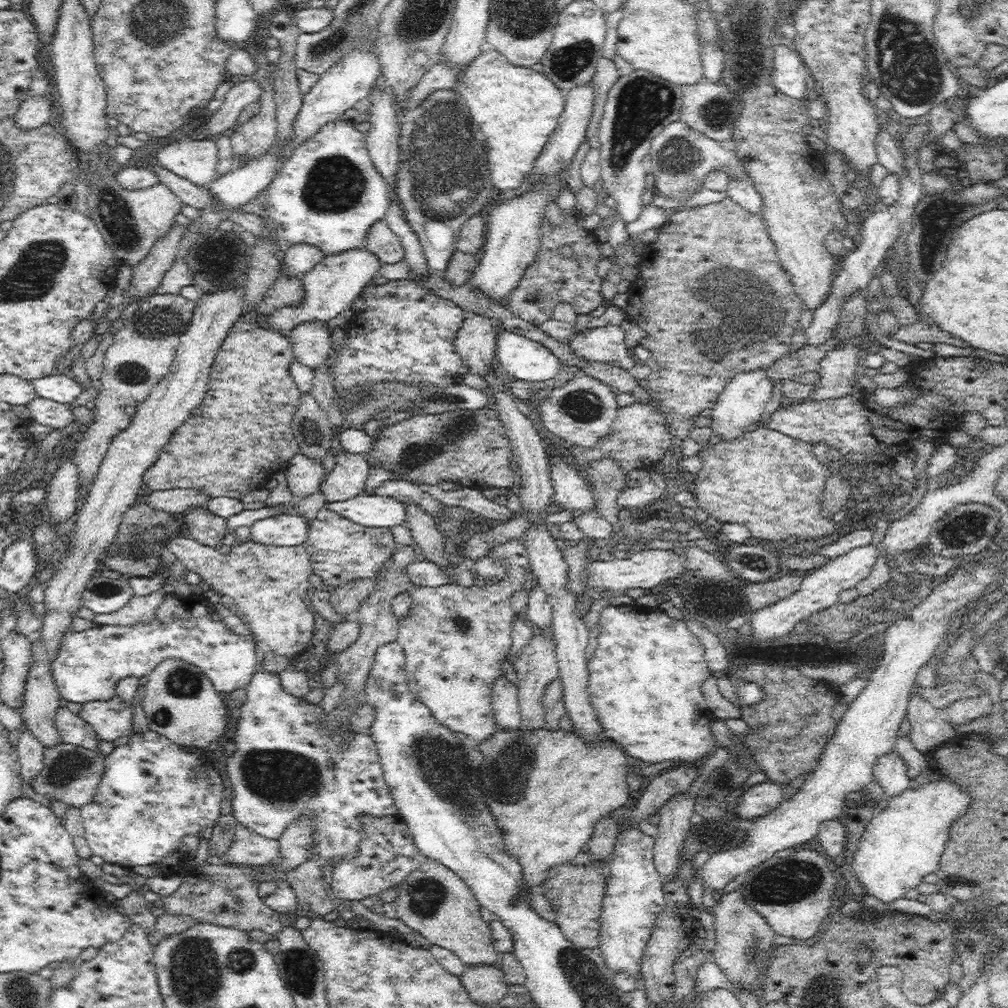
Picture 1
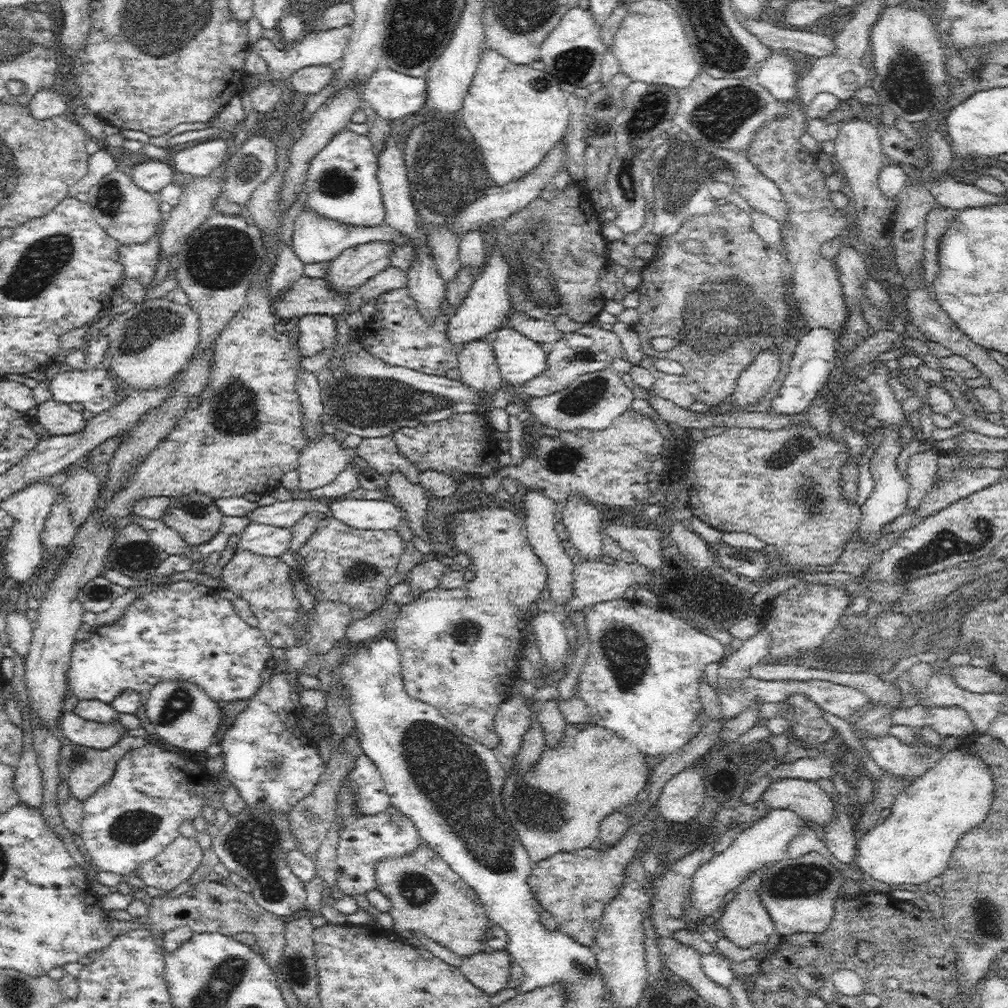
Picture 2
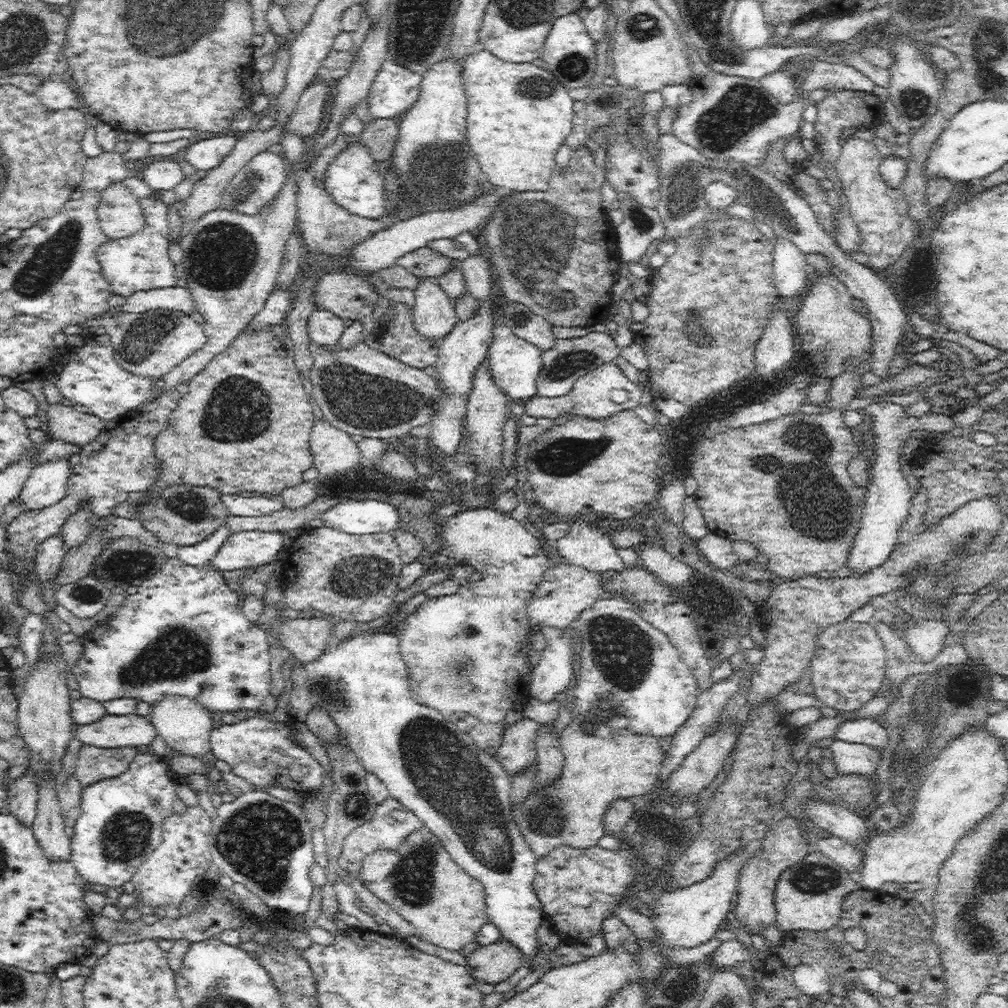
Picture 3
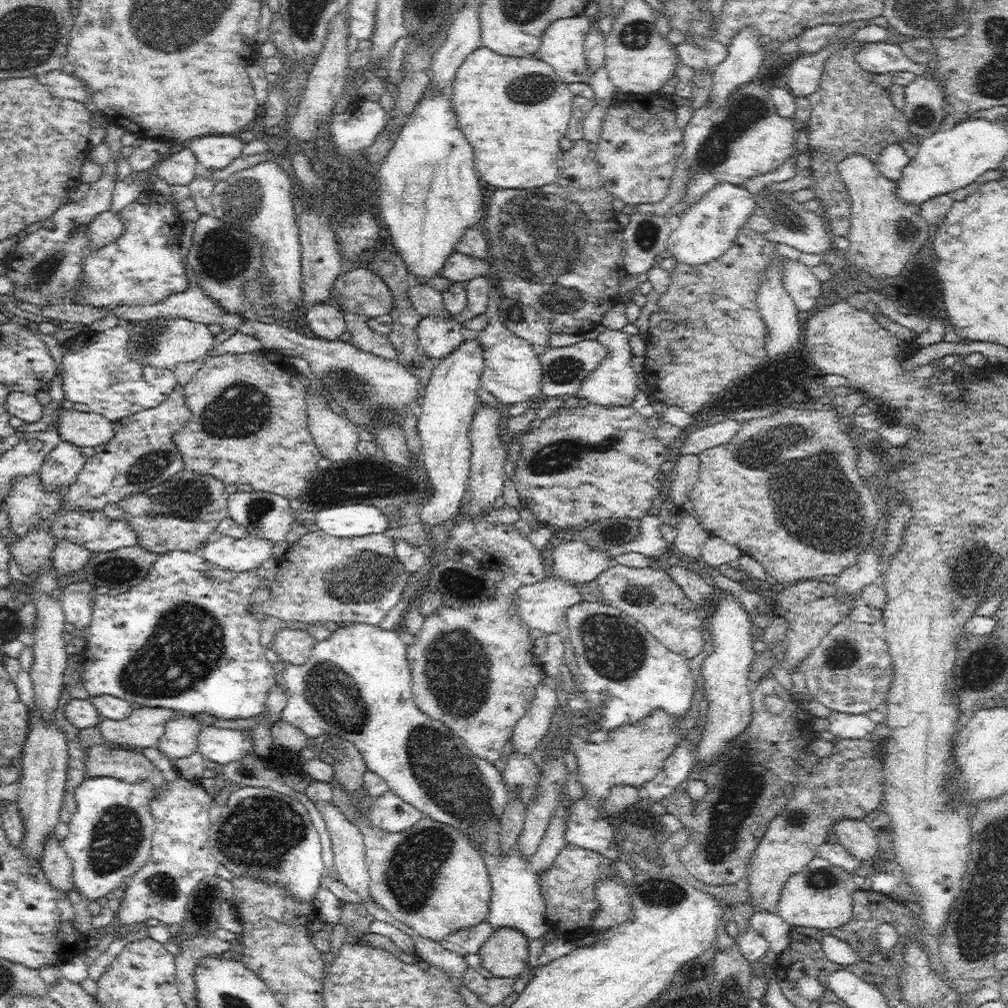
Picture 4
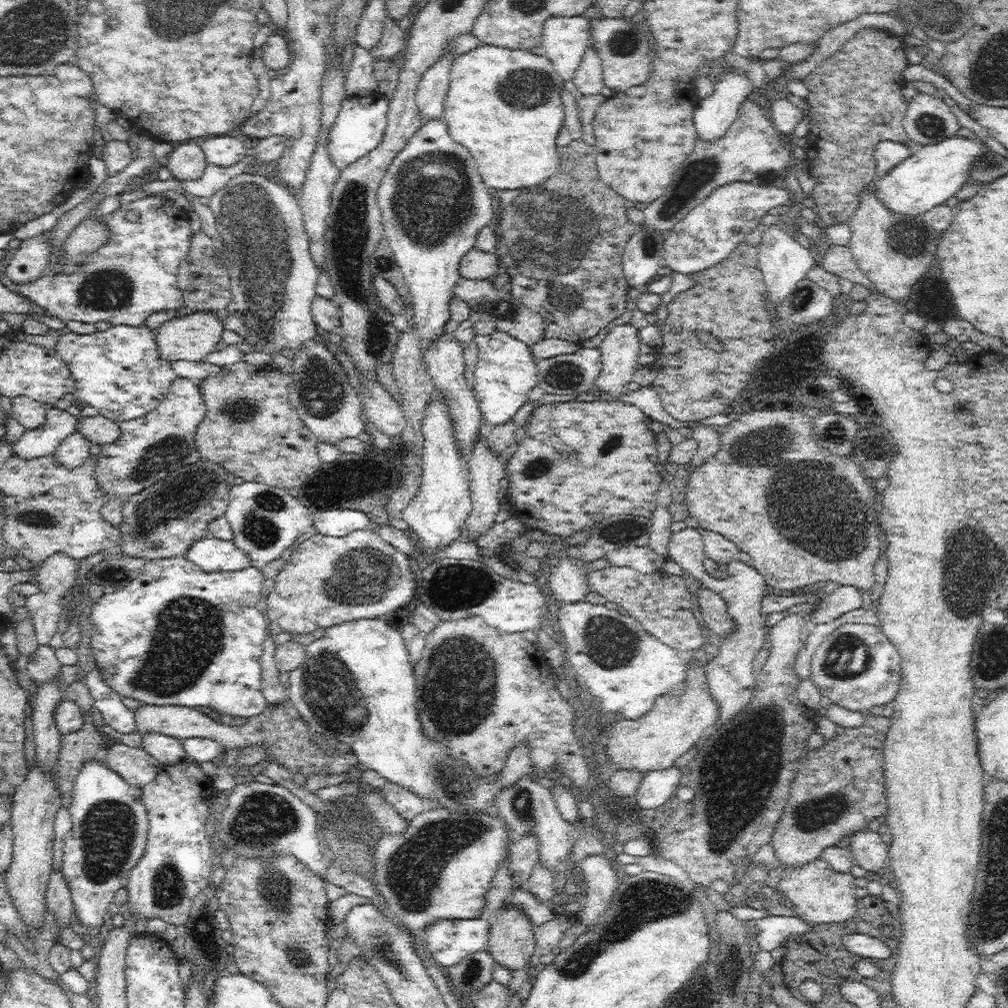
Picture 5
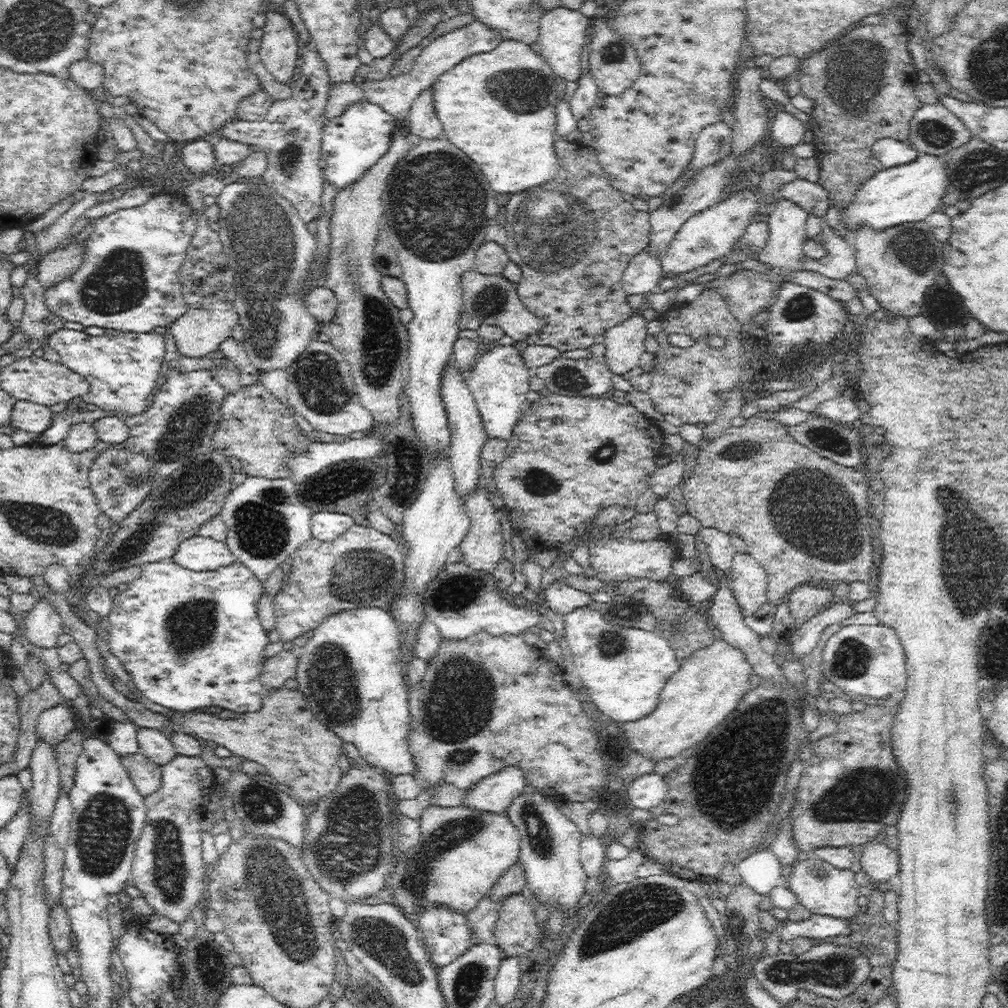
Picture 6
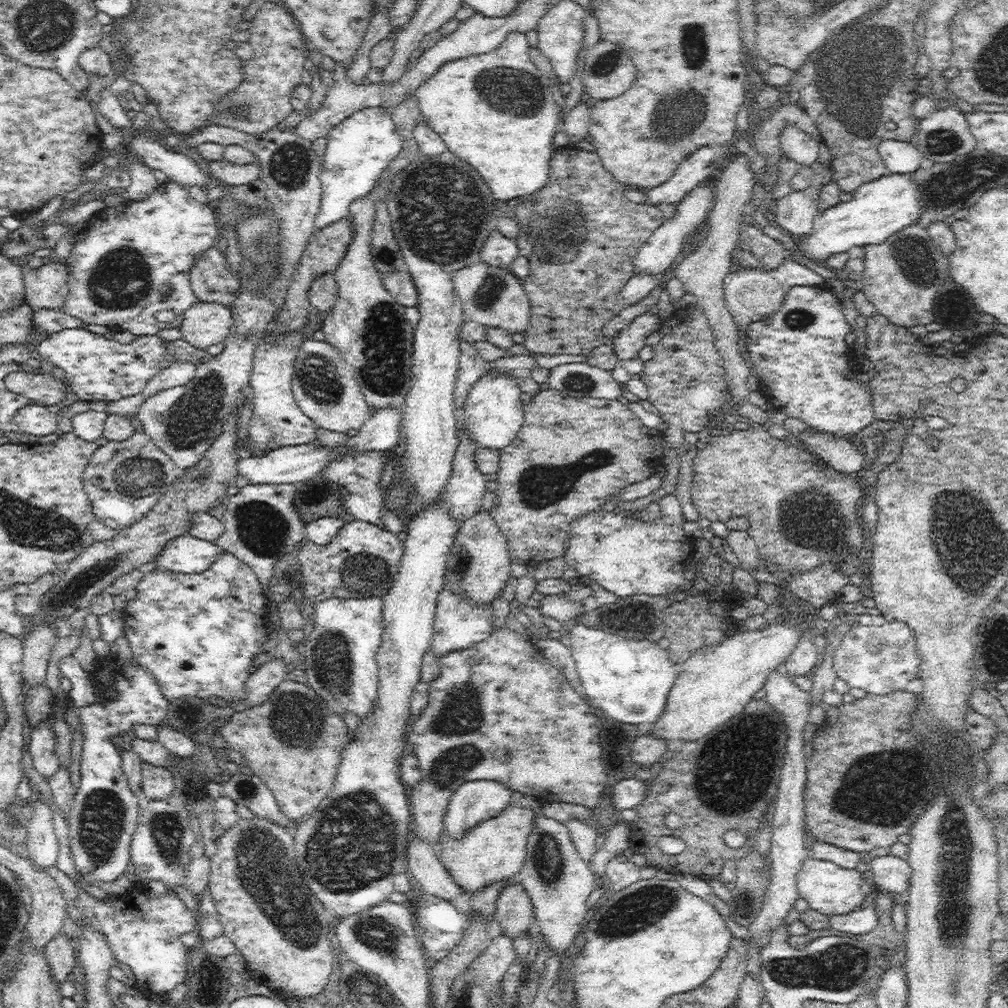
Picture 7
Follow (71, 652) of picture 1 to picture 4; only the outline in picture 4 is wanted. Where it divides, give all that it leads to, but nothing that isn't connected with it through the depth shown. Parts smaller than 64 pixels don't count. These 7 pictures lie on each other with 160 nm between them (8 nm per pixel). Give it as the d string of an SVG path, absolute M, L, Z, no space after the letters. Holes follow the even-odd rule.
M203 548L195 551L174 550L162 555L158 555L156 562L152 566L148 575L136 587L132 587L125 593L118 596L109 596L105 591L98 591L92 598L92 618L86 636L87 647L82 652L81 661L78 669L81 672L81 678L84 689L90 693L90 696L112 695L129 703L138 702L142 707L164 707L184 714L195 714L206 712L218 718L250 718L262 714L265 709L265 702L271 688L277 684L276 661L273 659L269 649L266 649L260 643L260 625L261 621L252 615L249 607L251 594L262 587L258 577L257 570L247 572L228 571L210 563L204 559Z

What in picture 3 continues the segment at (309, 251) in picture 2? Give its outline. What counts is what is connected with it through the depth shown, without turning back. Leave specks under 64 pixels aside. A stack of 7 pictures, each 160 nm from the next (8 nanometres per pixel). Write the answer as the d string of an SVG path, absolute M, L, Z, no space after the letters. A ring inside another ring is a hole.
M298 167L295 170L298 177L297 197L297 222L302 231L299 236L308 250L316 250L319 253L328 255L341 255L353 244L358 244L364 239L371 237L374 233L388 228L389 222L385 218L364 218L356 214L350 214L348 210L338 205L332 196L327 194L323 180L316 180L310 173L310 167Z

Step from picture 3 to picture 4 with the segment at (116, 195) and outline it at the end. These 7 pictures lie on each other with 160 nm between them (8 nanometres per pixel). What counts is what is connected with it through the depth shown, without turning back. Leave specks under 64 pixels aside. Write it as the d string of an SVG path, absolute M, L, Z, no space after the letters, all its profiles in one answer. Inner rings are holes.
M111 210L101 212L88 225L88 238L91 240L91 248L96 250L104 245L118 240L126 228L125 220L118 212Z

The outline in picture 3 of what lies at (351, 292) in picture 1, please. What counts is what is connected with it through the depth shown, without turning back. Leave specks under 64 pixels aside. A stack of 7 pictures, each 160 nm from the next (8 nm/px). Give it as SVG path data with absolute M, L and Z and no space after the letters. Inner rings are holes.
M496 194L485 195L482 198L467 200L458 206L452 206L448 210L438 209L429 211L418 216L412 216L407 220L390 223L389 228L384 228L371 237L359 242L349 253L349 264L358 270L374 273L382 269L396 265L396 262L403 254L414 252L419 248L426 247L432 240L440 238L454 238L464 232L473 232L483 222L488 222L496 210L496 207L506 198L507 195Z

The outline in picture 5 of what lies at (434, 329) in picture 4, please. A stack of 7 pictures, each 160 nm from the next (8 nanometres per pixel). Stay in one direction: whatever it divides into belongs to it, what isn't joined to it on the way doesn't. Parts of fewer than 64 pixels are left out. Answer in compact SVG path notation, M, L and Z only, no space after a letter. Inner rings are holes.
M444 332L436 340L432 340L432 342L424 346L424 358L427 364L427 373L434 381L437 390L447 400L448 412L453 422L453 435L455 436L456 446L459 448L461 455L468 461L472 454L474 442L486 430L486 422L480 412L479 402L464 377L463 348L464 346L452 334Z

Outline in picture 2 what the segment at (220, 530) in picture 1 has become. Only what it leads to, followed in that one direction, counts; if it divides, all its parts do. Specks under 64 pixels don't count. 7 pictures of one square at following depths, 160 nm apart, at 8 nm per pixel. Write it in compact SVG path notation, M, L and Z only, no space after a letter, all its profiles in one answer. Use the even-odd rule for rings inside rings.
M209 494L175 497L162 520L190 546L208 543L218 534L223 514Z

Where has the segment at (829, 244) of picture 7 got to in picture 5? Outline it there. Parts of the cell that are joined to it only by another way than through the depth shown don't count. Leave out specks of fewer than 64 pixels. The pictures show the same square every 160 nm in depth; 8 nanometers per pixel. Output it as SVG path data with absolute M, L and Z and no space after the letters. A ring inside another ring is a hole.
M950 136L936 144L922 144L920 150L891 168L886 175L873 183L874 195L892 212L904 215L923 215L930 208L944 204L964 184L972 163L984 154L986 145L977 138Z

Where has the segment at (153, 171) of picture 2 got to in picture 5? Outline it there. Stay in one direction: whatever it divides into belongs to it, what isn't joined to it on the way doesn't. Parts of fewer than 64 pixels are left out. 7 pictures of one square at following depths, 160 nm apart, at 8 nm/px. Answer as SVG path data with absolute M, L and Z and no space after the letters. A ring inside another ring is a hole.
M197 143L179 145L168 154L168 170L178 181L196 180L203 176L207 162Z

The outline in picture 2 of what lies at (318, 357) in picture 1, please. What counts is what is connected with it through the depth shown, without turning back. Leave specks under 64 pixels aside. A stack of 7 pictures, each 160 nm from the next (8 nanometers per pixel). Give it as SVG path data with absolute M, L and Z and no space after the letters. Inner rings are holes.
M310 313L293 323L299 328L296 348L301 356L316 356L323 348L335 342L337 323L332 315Z

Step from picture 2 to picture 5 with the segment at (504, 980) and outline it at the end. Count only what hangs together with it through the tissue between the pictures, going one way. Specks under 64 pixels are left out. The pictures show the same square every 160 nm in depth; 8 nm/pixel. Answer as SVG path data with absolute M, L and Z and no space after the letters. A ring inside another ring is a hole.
M512 905L499 909L496 921L489 928L487 950L492 955L492 960L512 971L530 966L529 960L532 958L534 944L536 944L533 933L534 927L522 909L512 907Z

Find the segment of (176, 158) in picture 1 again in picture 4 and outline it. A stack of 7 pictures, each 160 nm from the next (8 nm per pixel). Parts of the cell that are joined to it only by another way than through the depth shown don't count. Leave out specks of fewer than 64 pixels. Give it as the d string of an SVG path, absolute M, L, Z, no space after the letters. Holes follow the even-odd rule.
M204 135L200 138L191 139L189 147L198 159L200 170L220 170L220 168L226 168L233 160L242 156L243 144L236 135Z

